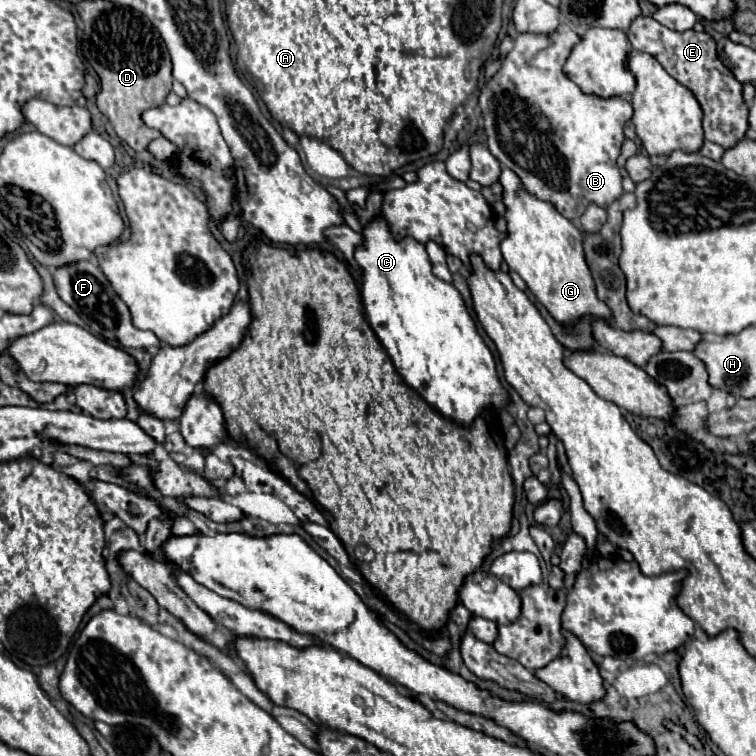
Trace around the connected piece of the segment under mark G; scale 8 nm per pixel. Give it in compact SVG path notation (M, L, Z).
M504 168L498 182L502 184L502 202L506 206L504 218L508 224L506 240L502 240L500 246L508 268L522 276L530 292L560 324L572 324L574 318L580 318L582 314L608 320L612 312L596 296L596 286L584 260L580 228L564 218L552 204L540 202L536 196L526 192L512 170Z

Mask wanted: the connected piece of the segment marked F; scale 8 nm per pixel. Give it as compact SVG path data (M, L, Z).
M80 260L76 264L64 264L64 268L56 268L54 284L56 284L58 296L80 314L80 318L86 322L92 334L102 336L110 342L116 342L124 348L148 348L152 344L158 344L158 338L152 332L140 330L132 324L128 306L120 300L120 296L106 280L104 272L92 260Z

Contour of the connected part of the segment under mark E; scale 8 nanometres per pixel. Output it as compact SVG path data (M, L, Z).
M638 16L628 30L628 40L632 48L652 54L672 78L676 78L680 84L688 86L694 92L704 112L702 126L704 126L706 140L720 144L722 148L732 148L736 142L744 138L746 128L748 128L748 108L742 100L740 82L718 60L716 42L712 40L710 34L694 32L694 30L674 32L662 26L660 22L656 22L652 16L648 18Z

